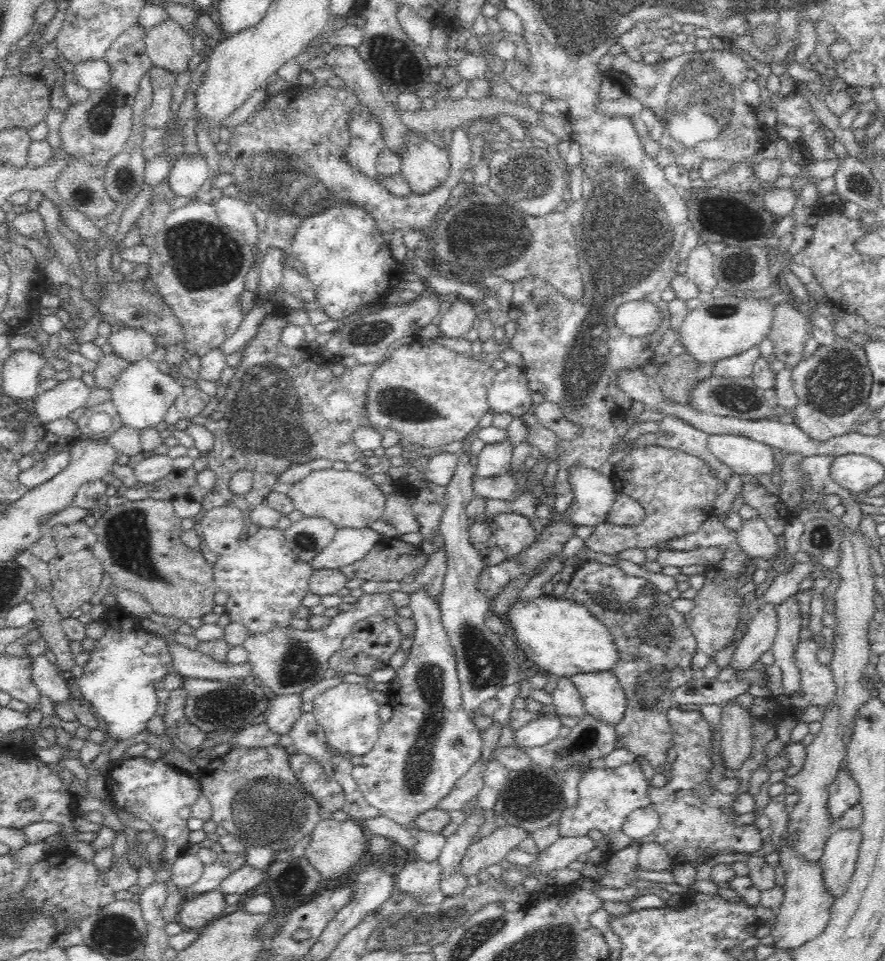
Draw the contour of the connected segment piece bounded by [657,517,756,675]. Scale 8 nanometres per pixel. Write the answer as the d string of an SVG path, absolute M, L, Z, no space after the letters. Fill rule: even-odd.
M710 517L700 527L697 533L686 535L657 546L657 549L667 551L691 551L697 548L723 548L724 558L706 574L704 588L693 598L694 607L684 614L697 642L697 649L692 659L692 668L697 675L701 674L706 664L714 658L720 648L733 644L734 628L736 628L736 614L743 604L743 597L738 595L739 589L752 581L752 574L756 570L754 560L740 548L737 543L737 532L728 529L718 518Z

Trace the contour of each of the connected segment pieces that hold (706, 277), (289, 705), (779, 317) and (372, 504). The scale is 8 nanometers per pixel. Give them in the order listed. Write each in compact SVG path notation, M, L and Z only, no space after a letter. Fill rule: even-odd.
M697 244L693 246L692 252L686 260L686 273L692 282L695 282L703 296L713 292L717 288L717 280L713 275L714 255L706 245Z
M300 695L270 696L265 712L266 723L278 736L289 734L294 723L303 713L300 710Z
M786 302L776 308L772 325L770 341L776 360L792 372L806 355L805 345L810 335L809 318Z
M349 469L312 471L304 480L293 484L287 494L295 509L308 518L326 518L338 530L343 528L371 528L380 520L386 508L387 496L370 476Z

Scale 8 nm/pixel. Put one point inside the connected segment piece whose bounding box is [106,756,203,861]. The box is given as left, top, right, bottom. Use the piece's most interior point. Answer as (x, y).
(152, 791)

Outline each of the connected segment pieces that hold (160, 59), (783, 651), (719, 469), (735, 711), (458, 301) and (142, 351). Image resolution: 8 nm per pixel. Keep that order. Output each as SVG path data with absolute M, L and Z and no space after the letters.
M174 19L151 28L146 33L145 43L153 66L162 67L176 76L188 71L188 64L195 54L192 40Z
M799 590L784 602L777 605L779 616L779 629L774 639L771 651L775 658L775 664L781 670L783 689L787 696L800 694L800 673L794 663L794 650L800 642L800 630L802 630L802 612L800 603L796 598Z
M674 414L665 415L662 420L662 430L657 435L657 445L676 449L704 460L717 472L721 480L728 480L732 476L732 471L726 465L709 454L707 443L710 436L695 426L686 424L685 420Z
M729 701L721 705L720 746L725 766L736 770L750 756L753 724L749 710L741 704Z
M453 297L445 305L440 324L440 336L449 339L465 338L466 333L474 328L478 313L468 299Z
M126 327L118 334L111 334L109 345L112 346L113 354L120 356L130 363L148 360L158 348L158 341L142 331L142 328Z

